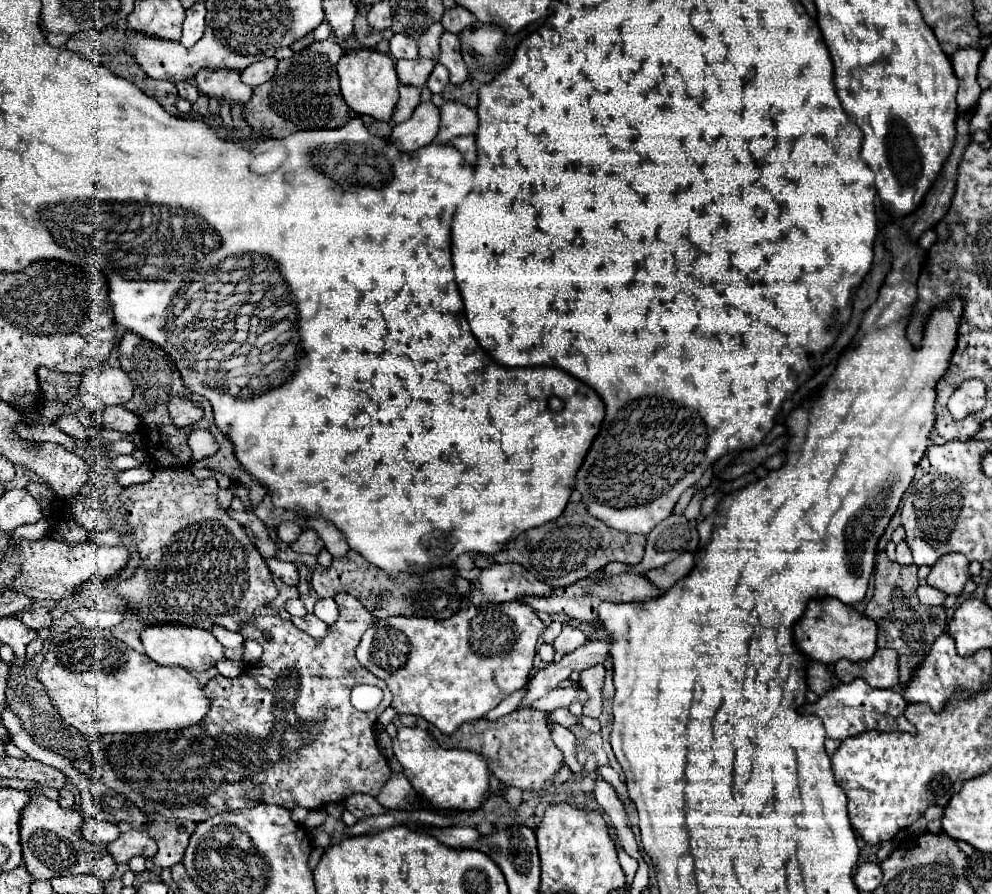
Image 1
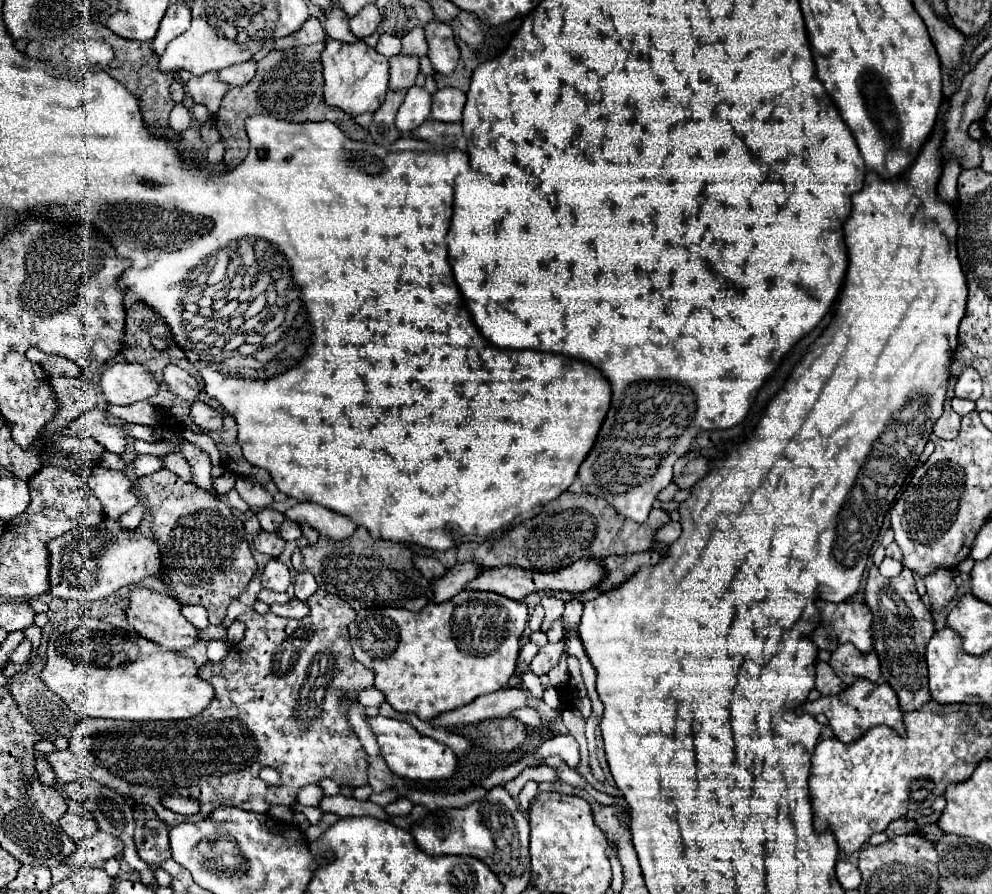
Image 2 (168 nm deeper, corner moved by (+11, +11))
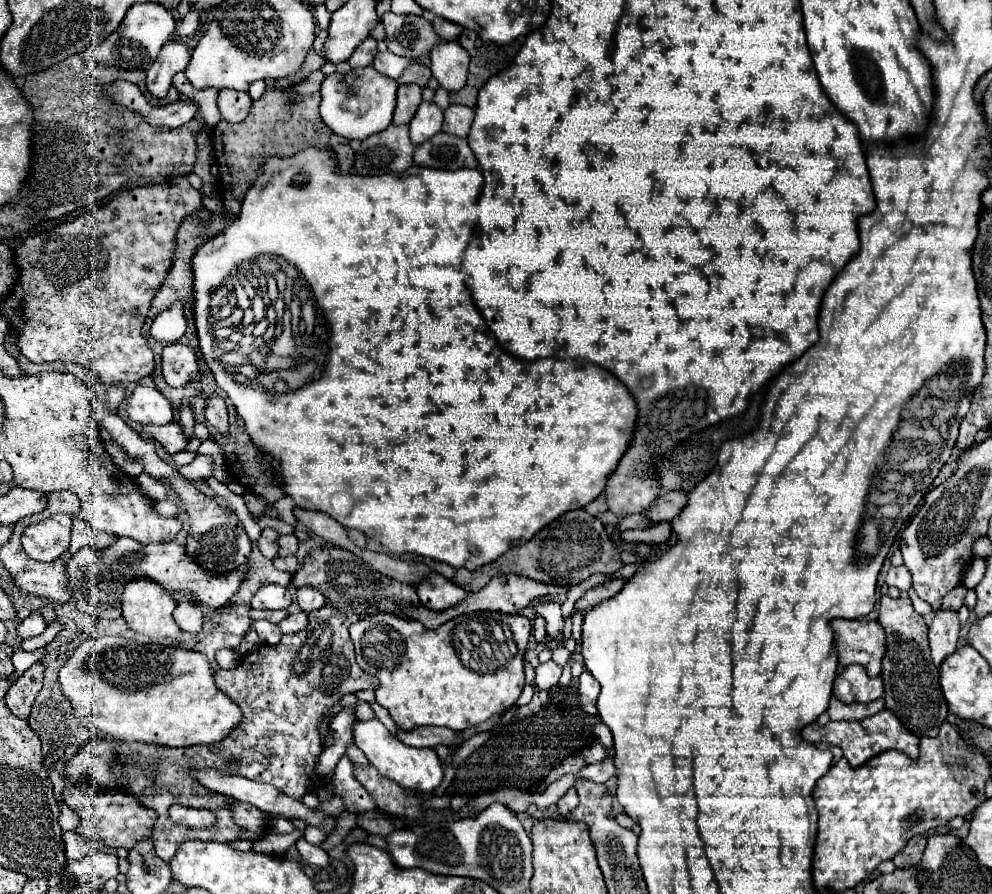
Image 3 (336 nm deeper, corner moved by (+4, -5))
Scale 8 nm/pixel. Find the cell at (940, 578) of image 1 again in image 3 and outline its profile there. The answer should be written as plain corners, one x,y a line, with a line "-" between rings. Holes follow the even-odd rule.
938,610
928,628
928,644
936,668
940,668
948,654
956,652
958,634
960,634
958,614
952,610

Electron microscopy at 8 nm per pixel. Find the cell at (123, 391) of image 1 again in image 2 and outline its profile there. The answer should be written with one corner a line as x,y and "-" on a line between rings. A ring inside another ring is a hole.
111,364
99,378
99,390
109,404
133,404
147,400
157,392
159,384
141,364

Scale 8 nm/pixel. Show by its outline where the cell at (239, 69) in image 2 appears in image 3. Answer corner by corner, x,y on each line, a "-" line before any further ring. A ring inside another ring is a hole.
220,90
218,92
218,110
222,120
236,124
246,118
248,110
252,106
252,100
248,92
238,92
238,90

